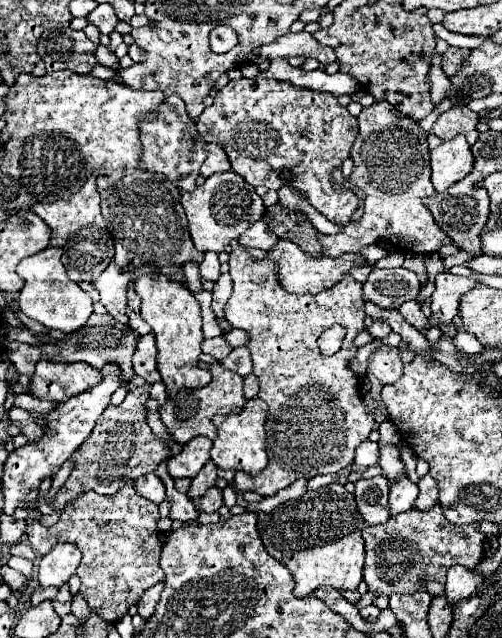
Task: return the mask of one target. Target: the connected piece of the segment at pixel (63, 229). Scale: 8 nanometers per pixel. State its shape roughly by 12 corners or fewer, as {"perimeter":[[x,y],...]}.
{"perimeter":[[96,176],[69,199],[33,205],[71,281],[113,259]]}

